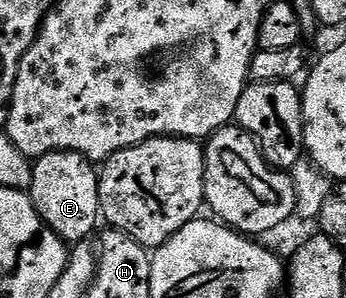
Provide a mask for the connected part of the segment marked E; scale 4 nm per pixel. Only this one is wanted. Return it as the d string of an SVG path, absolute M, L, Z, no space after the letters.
M57 151L46 153L32 164L33 183L30 187L32 201L35 202L41 219L62 241L78 243L92 235L95 224L100 224L99 173L96 166L80 153Z

